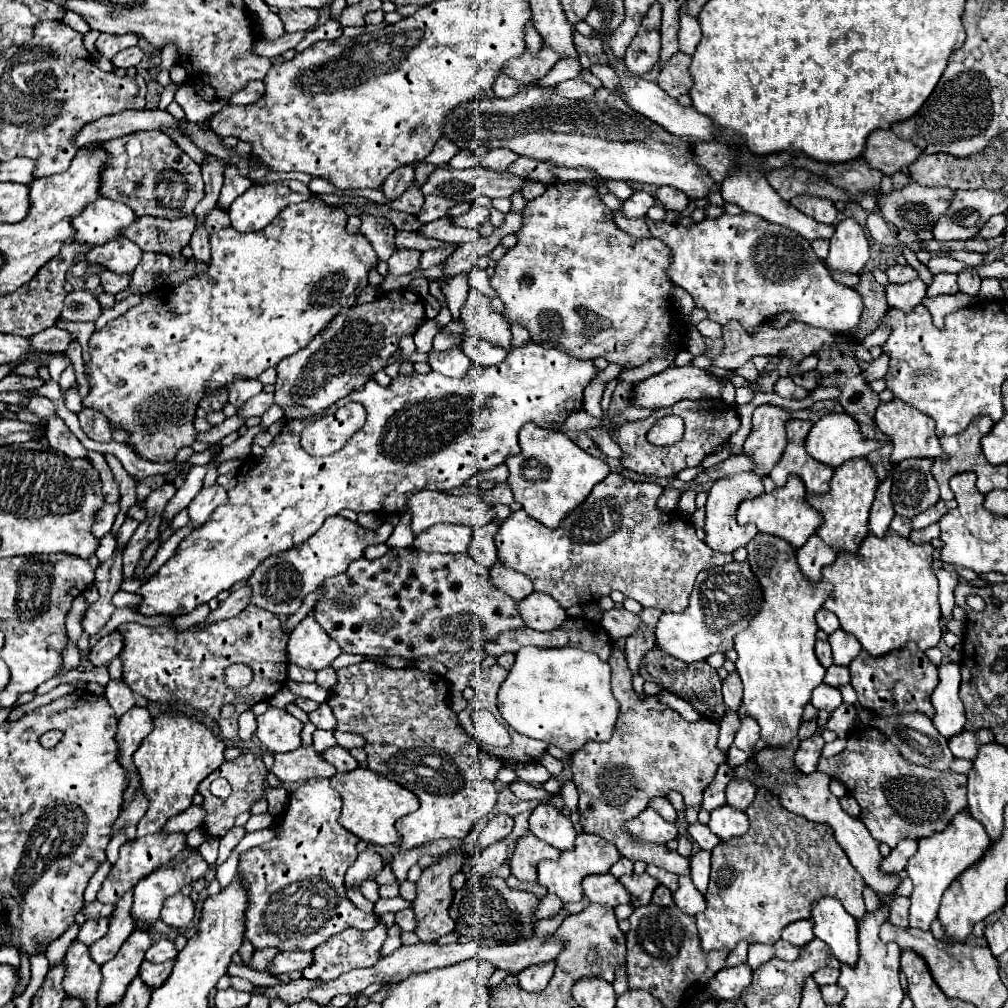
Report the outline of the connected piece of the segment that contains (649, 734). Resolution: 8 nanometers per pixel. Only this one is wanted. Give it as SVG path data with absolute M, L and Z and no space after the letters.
M620 648L612 650L608 662L612 666L612 692L620 704L612 738L608 742L588 742L570 758L572 778L580 792L580 824L584 832L612 842L618 852L632 862L644 860L668 872L682 870L684 874L690 874L690 860L678 852L670 852L666 846L636 842L622 830L622 822L648 808L648 802L656 796L654 784L664 786L658 788L660 796L666 796L672 790L680 792L686 806L702 802L704 788L712 782L718 764L726 760L716 746L718 724L710 720L692 724L676 710L662 704L656 696L640 698L632 688L632 672L626 666L626 658Z

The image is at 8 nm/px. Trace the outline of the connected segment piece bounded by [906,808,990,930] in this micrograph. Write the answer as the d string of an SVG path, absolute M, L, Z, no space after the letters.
M966 808L950 822L950 826L946 826L946 830L918 840L918 852L908 860L908 866L906 866L908 876L914 882L914 892L910 896L910 900L912 900L910 928L918 928L918 930L930 928L930 922L936 920L936 916L938 916L940 898L946 892L946 888L968 866L978 862L988 846L990 846L990 838L986 834L986 828L978 820L974 820L966 812Z

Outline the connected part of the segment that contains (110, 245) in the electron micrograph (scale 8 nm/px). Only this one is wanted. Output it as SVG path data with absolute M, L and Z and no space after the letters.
M124 236L114 238L104 246L94 247L86 254L88 263L100 264L116 274L132 272L134 266L140 262L140 258L142 258L142 250Z

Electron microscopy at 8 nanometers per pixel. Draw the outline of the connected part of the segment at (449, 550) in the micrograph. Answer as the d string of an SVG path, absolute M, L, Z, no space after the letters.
M436 524L428 530L414 536L412 546L424 552L442 552L442 554L458 554L466 552L470 546L472 528L458 524Z

